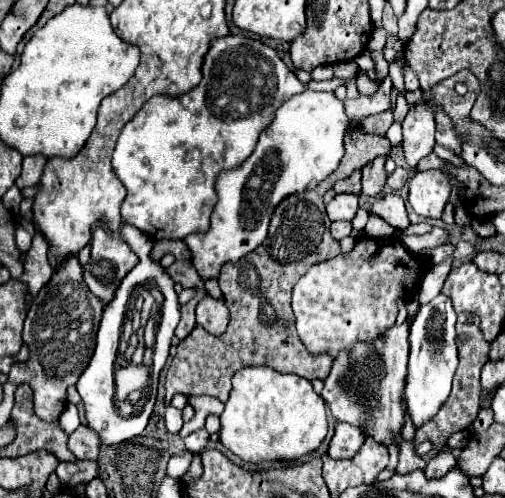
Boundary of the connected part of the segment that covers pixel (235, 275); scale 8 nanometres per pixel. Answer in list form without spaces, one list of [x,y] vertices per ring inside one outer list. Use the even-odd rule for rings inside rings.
[[[350,123],[348,127],[344,143],[346,153],[340,161],[340,167],[318,187],[284,199],[272,215],[268,241],[252,251],[252,255],[240,259],[240,263],[232,263],[232,267],[224,267],[224,271],[220,271],[218,285],[230,311],[228,331],[220,337],[214,337],[196,325],[192,333],[180,341],[178,353],[166,373],[166,405],[170,405],[176,393],[182,393],[186,397],[210,395],[224,403],[230,393],[232,375],[244,367],[254,365],[266,365],[280,373],[294,373],[308,381],[328,377],[332,357],[328,353],[312,355],[308,353],[304,343],[300,343],[290,307],[292,287],[312,265],[334,259],[340,253],[340,243],[332,239],[328,231],[330,219],[328,215],[324,215],[324,193],[332,189],[336,181],[348,179],[354,169],[364,167],[376,155],[390,153],[390,143],[386,137],[366,135],[354,123]]]

